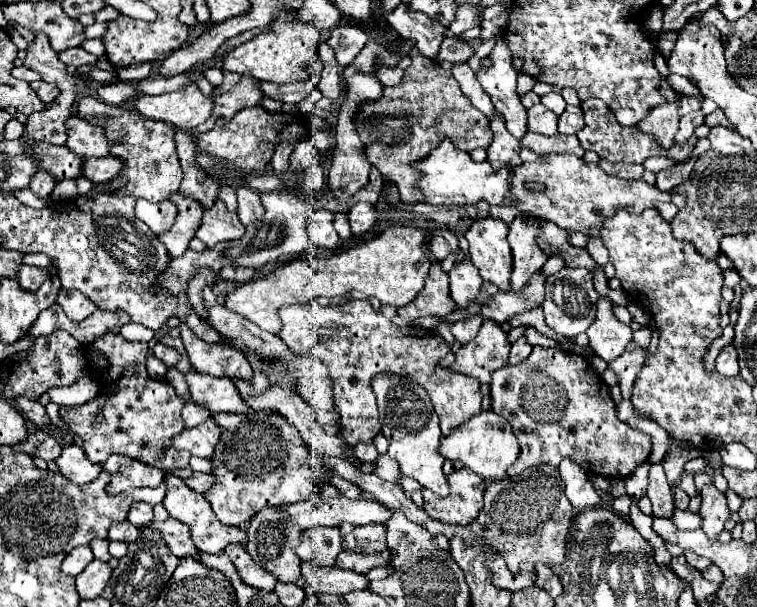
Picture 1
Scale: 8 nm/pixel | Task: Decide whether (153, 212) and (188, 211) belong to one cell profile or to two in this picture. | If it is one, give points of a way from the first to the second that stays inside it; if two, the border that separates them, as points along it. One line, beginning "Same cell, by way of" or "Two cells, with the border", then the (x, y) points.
Two cells, with the border (158, 236), (170, 231), (171, 227), (175, 224), (179, 208), (175, 200), (171, 198)

